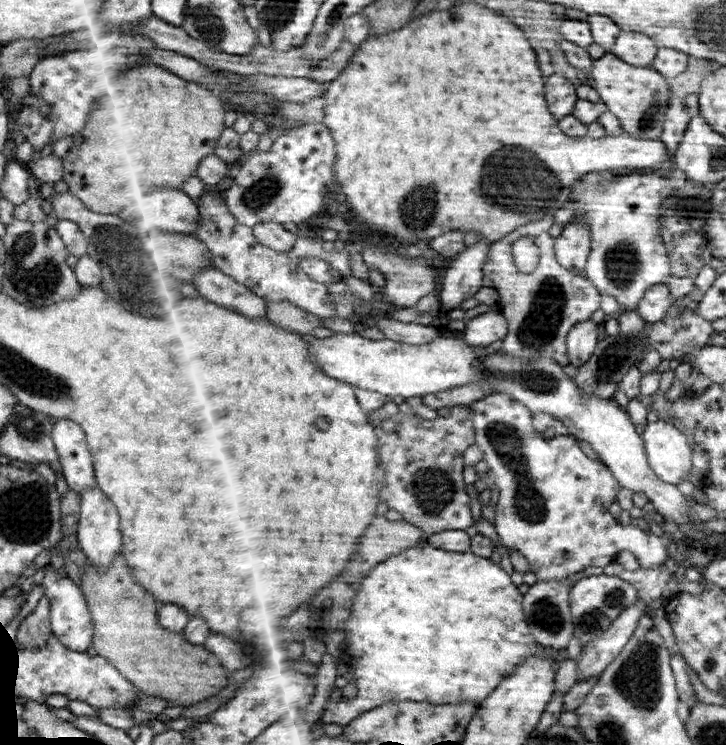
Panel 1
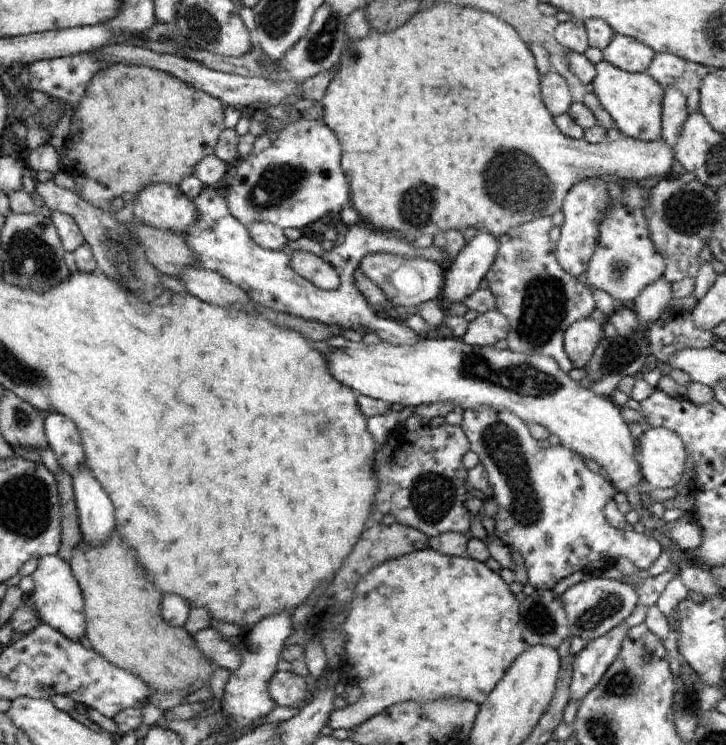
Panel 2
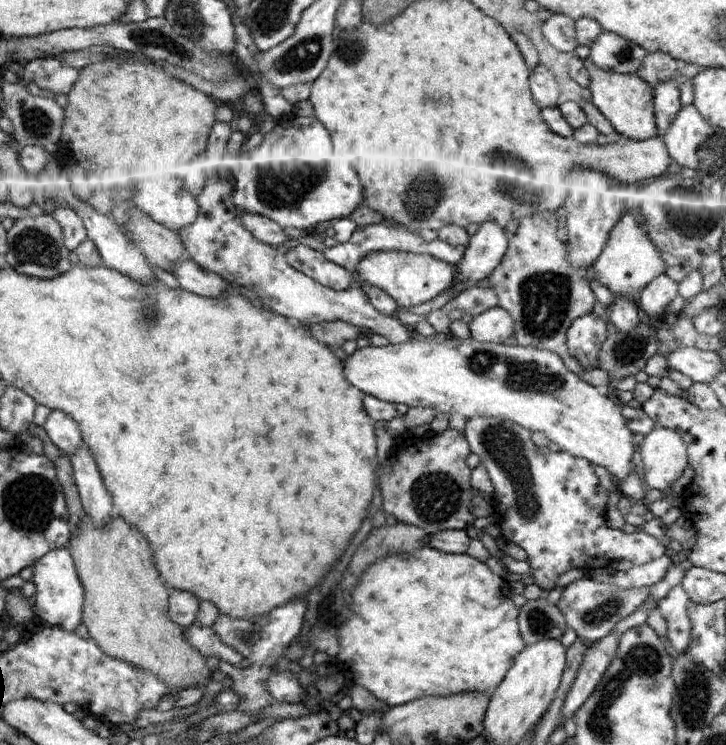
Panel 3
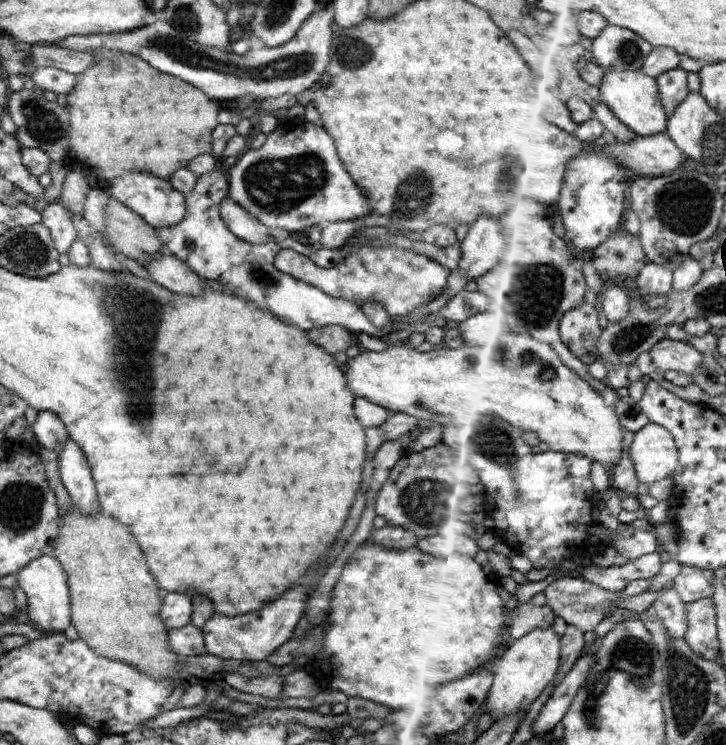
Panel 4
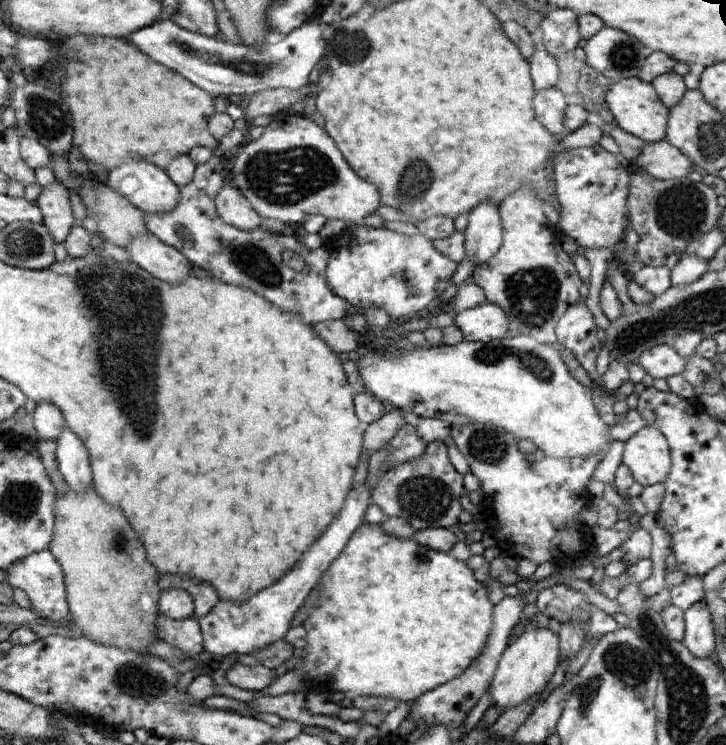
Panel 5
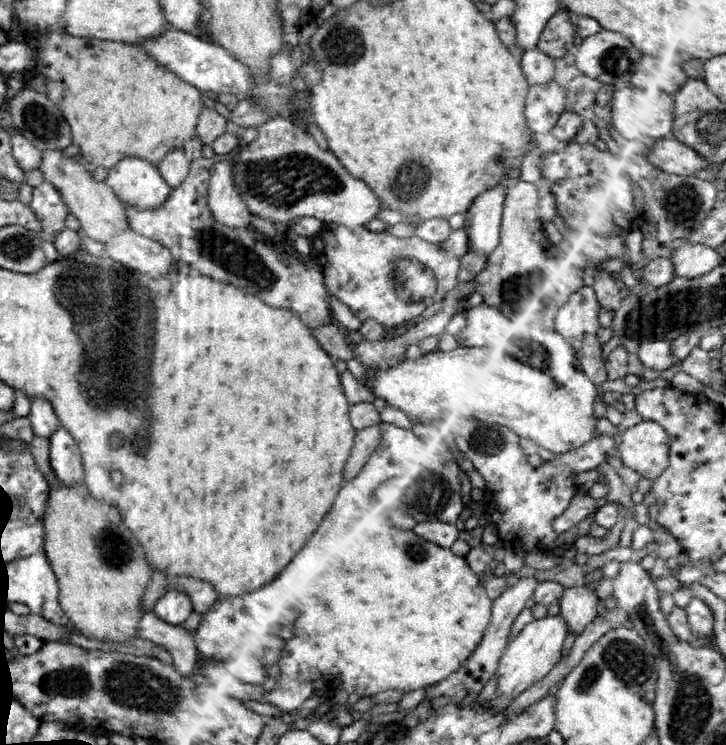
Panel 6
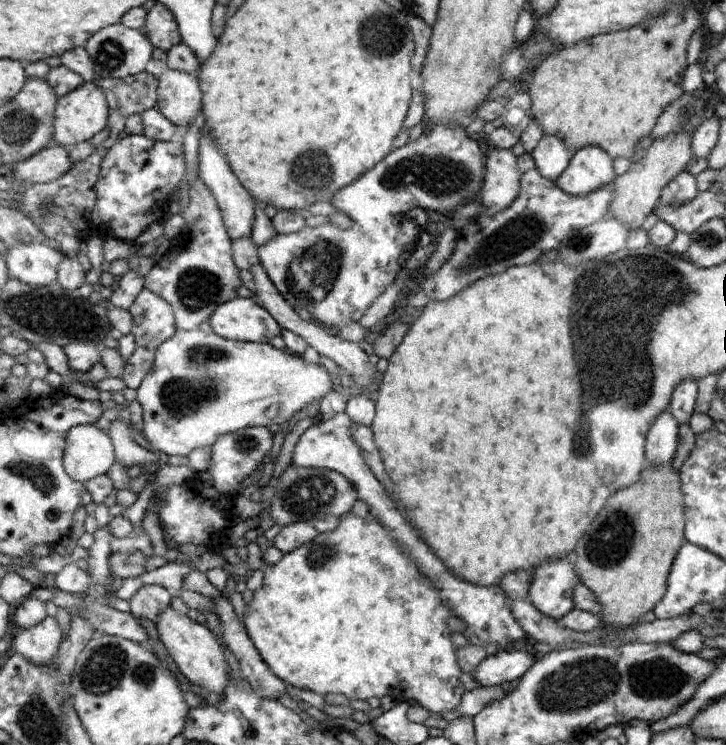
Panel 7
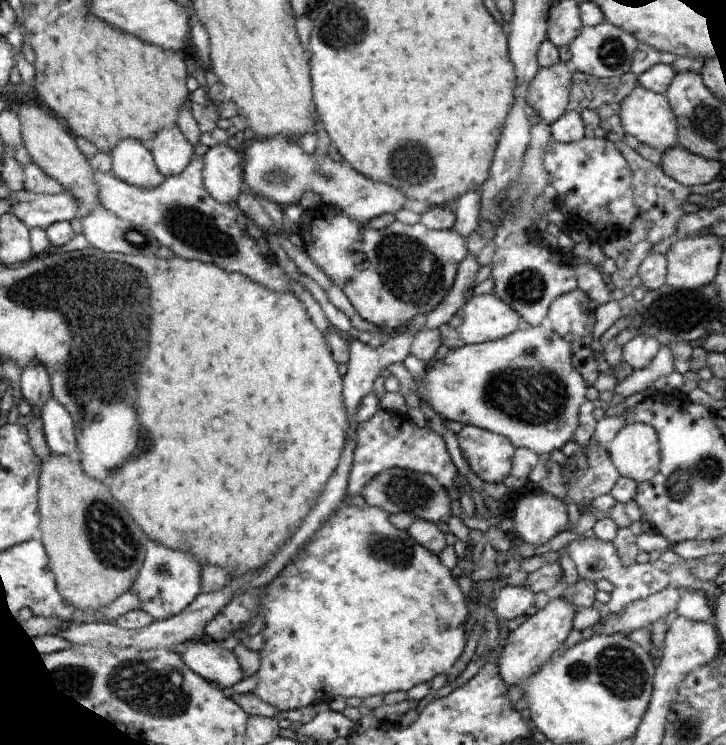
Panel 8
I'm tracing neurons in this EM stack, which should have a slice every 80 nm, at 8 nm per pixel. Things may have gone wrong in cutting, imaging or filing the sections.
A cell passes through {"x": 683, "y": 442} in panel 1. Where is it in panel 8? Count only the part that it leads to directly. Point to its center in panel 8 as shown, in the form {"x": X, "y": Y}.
{"x": 635, "y": 451}

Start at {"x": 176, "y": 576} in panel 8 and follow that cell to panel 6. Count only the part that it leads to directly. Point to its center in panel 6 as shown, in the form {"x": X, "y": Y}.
{"x": 175, "y": 608}

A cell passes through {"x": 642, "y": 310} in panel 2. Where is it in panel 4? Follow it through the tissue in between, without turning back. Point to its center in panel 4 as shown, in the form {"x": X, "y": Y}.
{"x": 654, "y": 280}

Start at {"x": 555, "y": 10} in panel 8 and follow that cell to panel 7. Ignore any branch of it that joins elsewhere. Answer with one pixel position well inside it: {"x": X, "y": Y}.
{"x": 160, "y": 29}

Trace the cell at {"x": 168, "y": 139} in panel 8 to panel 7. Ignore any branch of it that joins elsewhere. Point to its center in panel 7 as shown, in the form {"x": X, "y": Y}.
{"x": 551, "y": 159}

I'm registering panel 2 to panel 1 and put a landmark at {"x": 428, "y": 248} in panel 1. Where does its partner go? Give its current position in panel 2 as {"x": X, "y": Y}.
{"x": 429, "y": 252}

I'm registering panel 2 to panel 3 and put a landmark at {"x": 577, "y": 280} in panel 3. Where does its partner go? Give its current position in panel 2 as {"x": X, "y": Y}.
{"x": 571, "y": 280}

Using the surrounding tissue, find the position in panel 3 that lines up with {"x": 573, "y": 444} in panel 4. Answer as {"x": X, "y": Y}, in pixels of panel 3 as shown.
{"x": 578, "y": 449}

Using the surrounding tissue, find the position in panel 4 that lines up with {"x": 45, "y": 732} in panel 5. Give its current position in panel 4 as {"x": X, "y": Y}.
{"x": 44, "y": 737}

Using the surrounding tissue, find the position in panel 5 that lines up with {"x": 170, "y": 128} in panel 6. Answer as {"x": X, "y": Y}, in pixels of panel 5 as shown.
{"x": 173, "y": 123}

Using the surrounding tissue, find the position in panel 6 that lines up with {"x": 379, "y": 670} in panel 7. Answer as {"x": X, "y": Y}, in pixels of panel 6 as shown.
{"x": 349, "y": 665}

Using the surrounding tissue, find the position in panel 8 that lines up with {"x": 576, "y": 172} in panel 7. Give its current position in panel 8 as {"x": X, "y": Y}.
{"x": 149, "y": 172}

